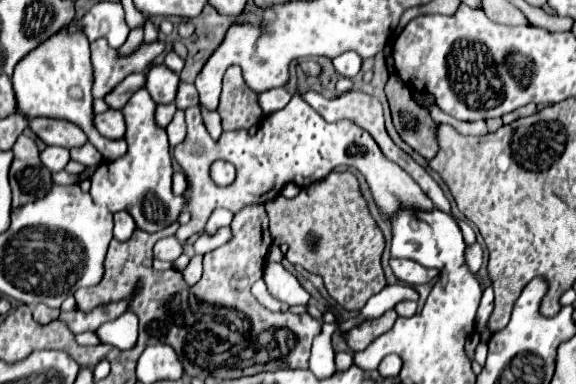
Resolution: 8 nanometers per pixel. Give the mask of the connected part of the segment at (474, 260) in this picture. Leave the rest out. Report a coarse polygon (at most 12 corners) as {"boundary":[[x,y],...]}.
{"boundary":[[478,242],[466,247],[465,262],[473,274],[483,263]]}

